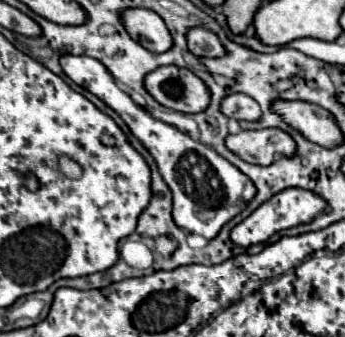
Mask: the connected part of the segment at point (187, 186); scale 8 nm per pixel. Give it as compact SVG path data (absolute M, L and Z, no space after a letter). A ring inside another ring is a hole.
M63 55L59 63L73 83L85 87L105 105L109 105L151 153L163 181L173 193L173 221L179 229L185 229L187 233L197 233L205 239L213 239L217 231L255 197L255 185L227 159L223 159L215 149L191 139L187 133L181 133L173 125L153 119L143 107L139 107L127 93L123 93L115 85L105 65L101 65L97 59L85 55Z

